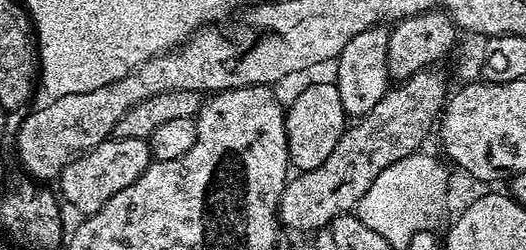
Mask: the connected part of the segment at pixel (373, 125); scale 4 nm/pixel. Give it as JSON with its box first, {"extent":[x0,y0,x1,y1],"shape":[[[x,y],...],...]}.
{"extent":[279,67,449,233],"shape":[[[428,67],[406,81],[392,84],[373,111],[348,124],[341,139],[337,139],[337,147],[333,147],[329,159],[325,159],[321,167],[296,172],[288,180],[279,200],[279,219],[288,230],[296,229],[299,233],[310,229],[326,230],[333,219],[358,206],[373,179],[377,179],[385,167],[424,148],[423,140],[434,125],[436,128],[449,100],[447,77],[437,70]]]}

